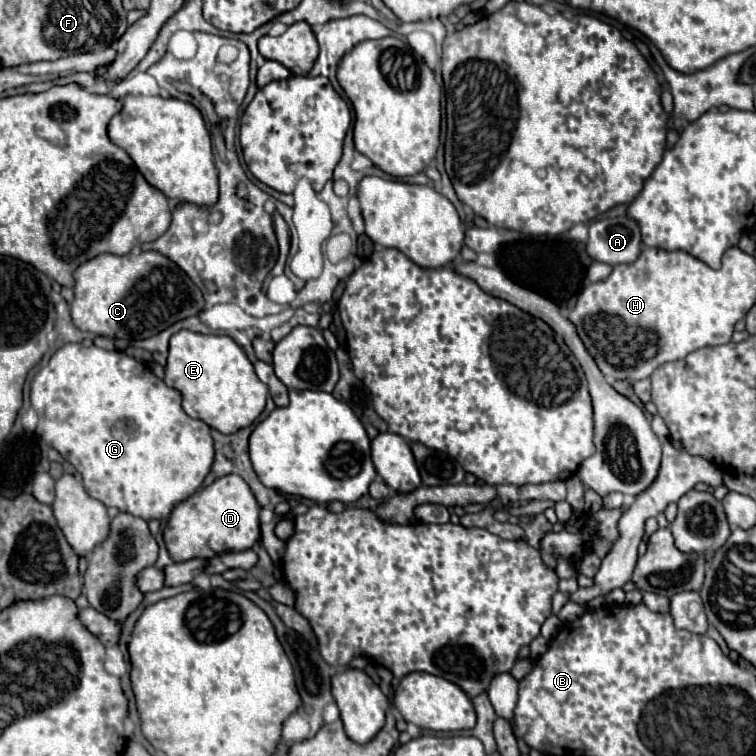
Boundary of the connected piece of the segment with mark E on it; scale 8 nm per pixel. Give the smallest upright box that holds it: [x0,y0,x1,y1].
[164,330,268,434]

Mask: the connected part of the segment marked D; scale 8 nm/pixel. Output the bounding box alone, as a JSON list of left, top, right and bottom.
[164,474,260,562]

